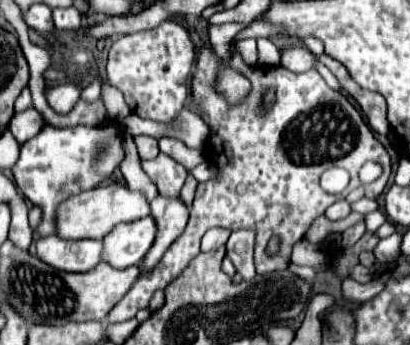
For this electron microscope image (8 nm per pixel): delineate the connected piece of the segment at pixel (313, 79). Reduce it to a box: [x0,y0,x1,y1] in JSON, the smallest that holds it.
[107,45,391,323]

